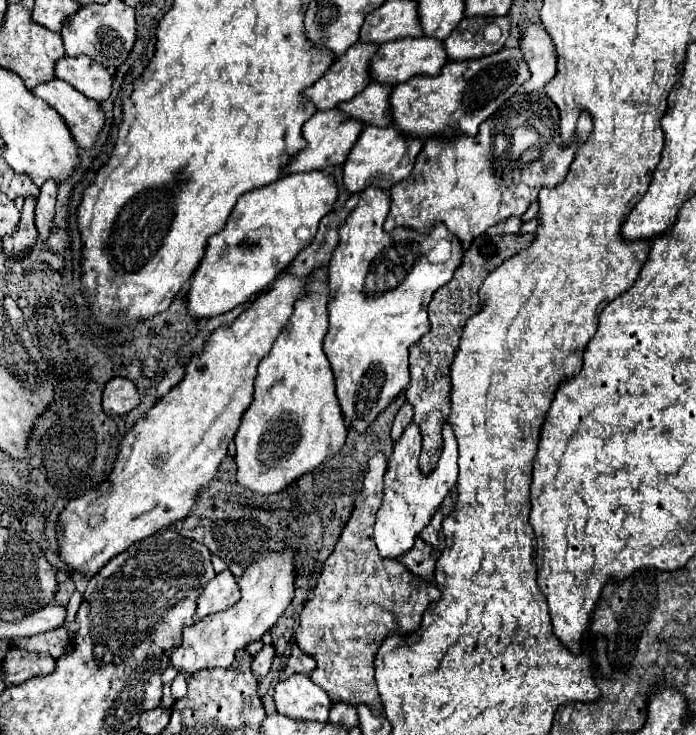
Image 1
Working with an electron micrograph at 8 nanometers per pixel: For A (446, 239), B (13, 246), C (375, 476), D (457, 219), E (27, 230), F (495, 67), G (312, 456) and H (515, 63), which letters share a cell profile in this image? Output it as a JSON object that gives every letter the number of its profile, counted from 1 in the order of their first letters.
{"A":1,"B":2,"C":3,"D":4,"E":2,"F":5,"G":6,"H":5}

